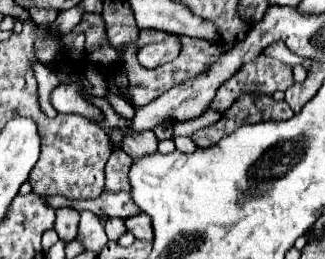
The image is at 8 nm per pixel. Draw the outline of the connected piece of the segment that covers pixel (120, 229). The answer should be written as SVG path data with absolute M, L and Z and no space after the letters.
M110 218L104 223L105 233L110 241L117 241L126 232L124 220L121 218Z

